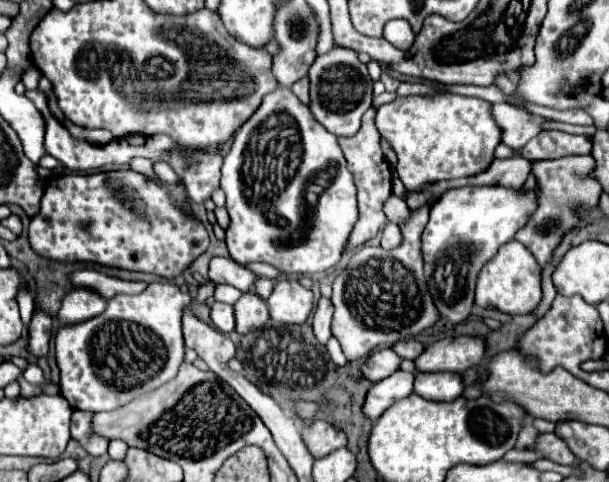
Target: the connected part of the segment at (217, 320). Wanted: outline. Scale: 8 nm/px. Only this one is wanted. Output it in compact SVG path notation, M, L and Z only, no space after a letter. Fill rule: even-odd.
M215 302L215 304L211 306L211 320L213 320L213 324L215 324L215 328L217 328L219 332L223 332L223 334L233 332L233 328L235 328L233 306Z

